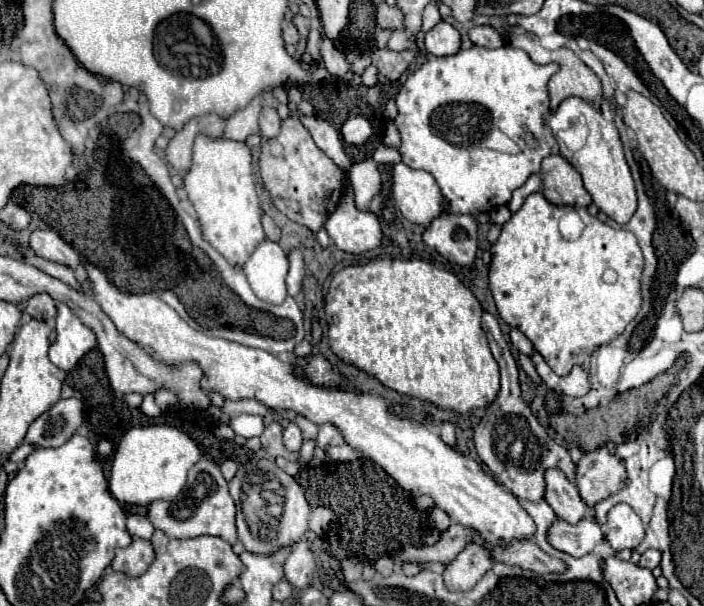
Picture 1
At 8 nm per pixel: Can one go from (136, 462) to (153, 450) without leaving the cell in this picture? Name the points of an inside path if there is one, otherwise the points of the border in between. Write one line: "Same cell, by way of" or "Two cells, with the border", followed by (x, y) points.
Same cell, by way of (142, 451)

